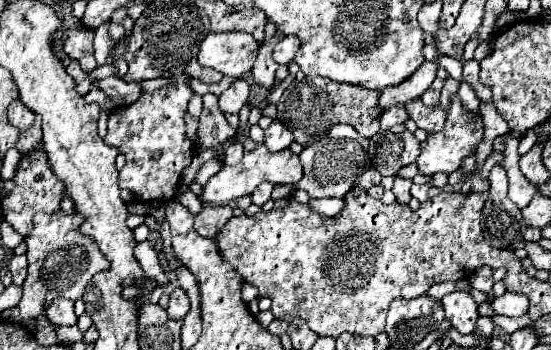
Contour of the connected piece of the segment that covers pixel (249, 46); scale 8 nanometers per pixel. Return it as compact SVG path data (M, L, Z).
M208 33L198 51L198 61L228 77L244 77L252 71L260 43L248 33Z

